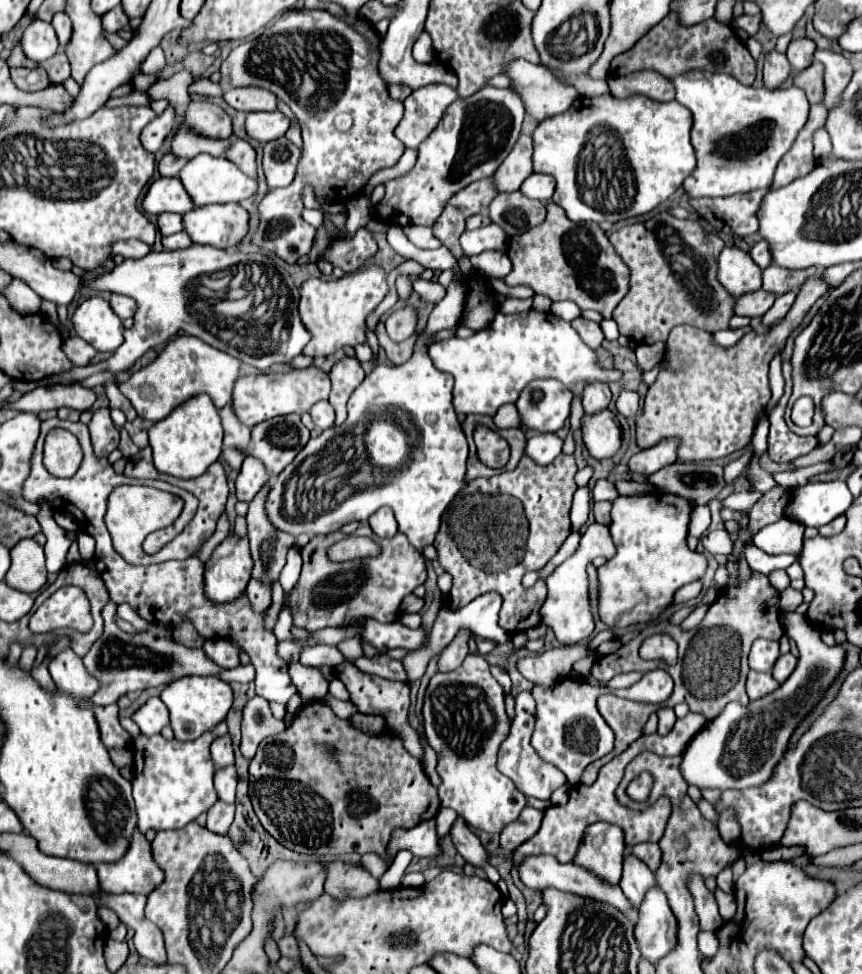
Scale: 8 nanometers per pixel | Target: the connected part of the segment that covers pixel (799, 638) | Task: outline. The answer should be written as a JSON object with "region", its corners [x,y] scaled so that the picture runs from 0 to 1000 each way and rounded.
{"region":[[[907,628],[905,639],[910,651],[919,655],[928,667],[921,690],[898,710],[879,719],[870,719],[868,725],[847,721],[800,760],[789,782],[789,793],[798,807],[807,807],[812,811],[861,811],[891,803],[914,770],[916,756],[926,743],[942,731],[956,710],[974,694],[981,678],[981,667],[977,663],[958,663],[951,657],[951,649],[930,630]]]}

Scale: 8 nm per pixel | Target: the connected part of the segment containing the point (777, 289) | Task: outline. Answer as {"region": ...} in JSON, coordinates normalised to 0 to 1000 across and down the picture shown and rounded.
{"region":[[[900,271],[891,273],[884,283],[886,283],[886,292],[884,296],[889,300],[898,300],[898,302],[912,302],[916,298],[923,298],[930,294],[930,290],[937,285],[937,283],[944,283],[947,281],[947,275],[935,275],[935,277],[912,277],[912,275],[905,275]]]}

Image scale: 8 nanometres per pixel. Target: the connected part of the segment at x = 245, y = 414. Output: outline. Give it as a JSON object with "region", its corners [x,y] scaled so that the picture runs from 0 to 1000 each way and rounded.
{"region":[[[357,376],[357,378],[341,378],[336,382],[325,384],[297,384],[297,386],[278,386],[271,394],[271,421],[276,429],[285,437],[297,437],[311,429],[327,427],[327,425],[353,425],[360,417],[369,411],[378,411],[383,405],[383,388],[381,382]]]}

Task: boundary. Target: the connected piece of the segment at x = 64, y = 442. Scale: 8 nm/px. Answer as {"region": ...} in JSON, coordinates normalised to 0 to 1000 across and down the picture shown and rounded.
{"region":[[[60,441],[51,456],[51,478],[67,491],[79,491],[90,483],[95,462],[90,452],[77,441]]]}

